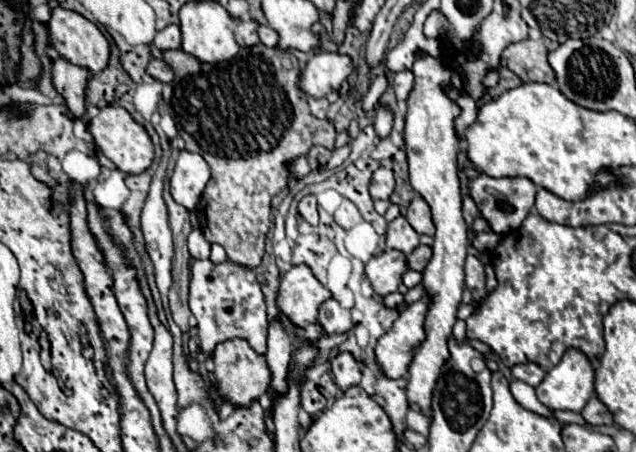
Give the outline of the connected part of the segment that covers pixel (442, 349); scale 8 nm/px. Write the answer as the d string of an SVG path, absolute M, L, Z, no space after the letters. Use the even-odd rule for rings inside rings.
M423 55L413 63L415 87L407 99L407 119L405 119L405 153L409 161L411 187L427 201L431 207L431 217L437 227L433 237L433 257L423 269L425 295L429 299L425 315L425 341L417 347L407 377L407 399L411 405L417 405L423 417L431 421L431 399L435 385L441 377L441 367L449 361L447 339L451 335L453 323L457 319L457 309L461 305L463 293L463 263L467 255L467 223L461 215L461 191L457 177L457 151L459 137L455 133L455 117L461 113L457 103L443 93L443 85L451 81L451 69L435 57Z

